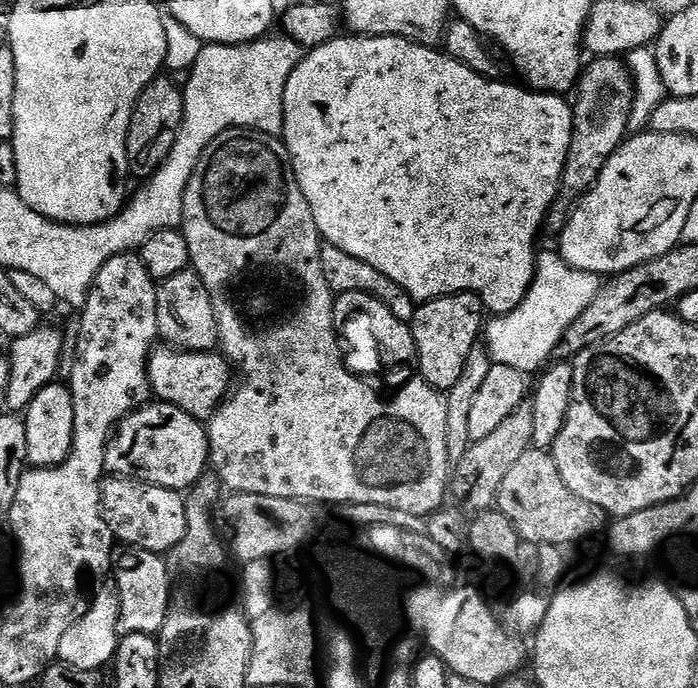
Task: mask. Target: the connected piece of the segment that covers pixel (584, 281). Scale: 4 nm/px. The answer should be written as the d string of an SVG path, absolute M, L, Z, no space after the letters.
M541 251L536 258L536 273L526 298L510 314L497 316L487 321L482 340L492 357L493 364L514 366L525 374L539 373L557 353L562 338L578 314L594 302L602 280L593 272L580 272L570 267L559 251Z

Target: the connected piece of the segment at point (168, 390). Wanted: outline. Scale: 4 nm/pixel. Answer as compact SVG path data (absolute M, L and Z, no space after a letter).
M160 346L148 357L148 381L156 400L165 400L178 406L178 410L186 410L194 419L207 422L229 395L234 372L219 351L182 352Z

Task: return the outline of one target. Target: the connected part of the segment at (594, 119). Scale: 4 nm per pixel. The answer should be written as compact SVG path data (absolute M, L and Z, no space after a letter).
M596 58L583 69L575 89L574 103L572 104L572 137L570 138L570 150L564 167L562 188L569 192L572 198L579 197L594 186L598 174L602 174L602 166L615 154L624 143L626 133L629 131L628 120L632 117L632 104L636 100L633 81L626 71L626 64L620 58Z

